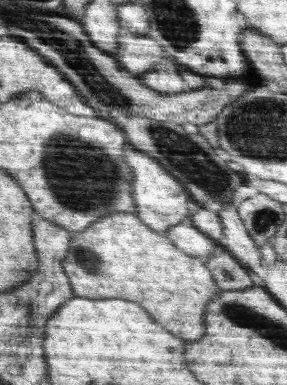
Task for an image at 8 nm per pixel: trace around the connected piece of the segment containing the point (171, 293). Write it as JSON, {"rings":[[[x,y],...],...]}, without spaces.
{"rings":[[[131,213],[108,214],[83,232],[71,234],[71,237],[64,267],[75,296],[90,299],[120,298],[137,302],[145,306],[145,310],[153,319],[161,322],[161,326],[173,330],[173,334],[181,334],[181,338],[185,340],[197,340],[205,336],[207,306],[223,290],[212,277],[209,265],[201,259],[185,254],[164,234],[153,230],[145,222],[141,222],[136,214]]]}

